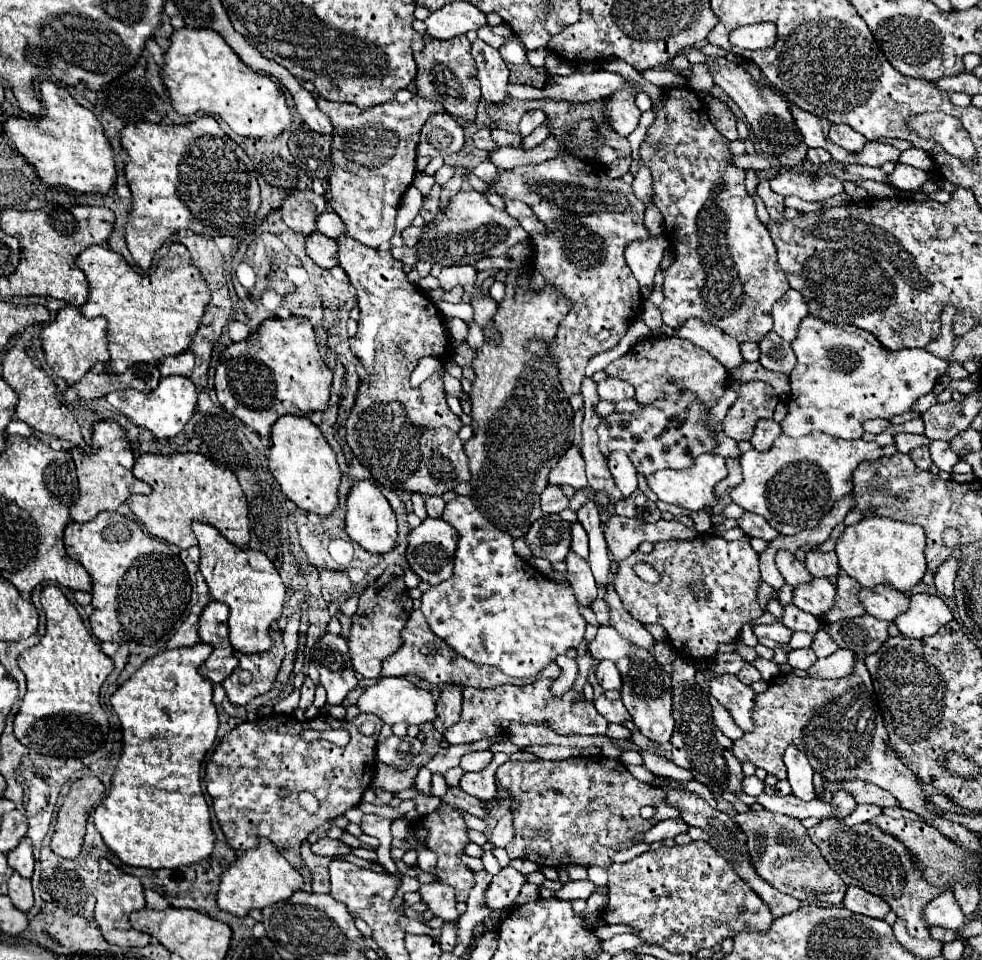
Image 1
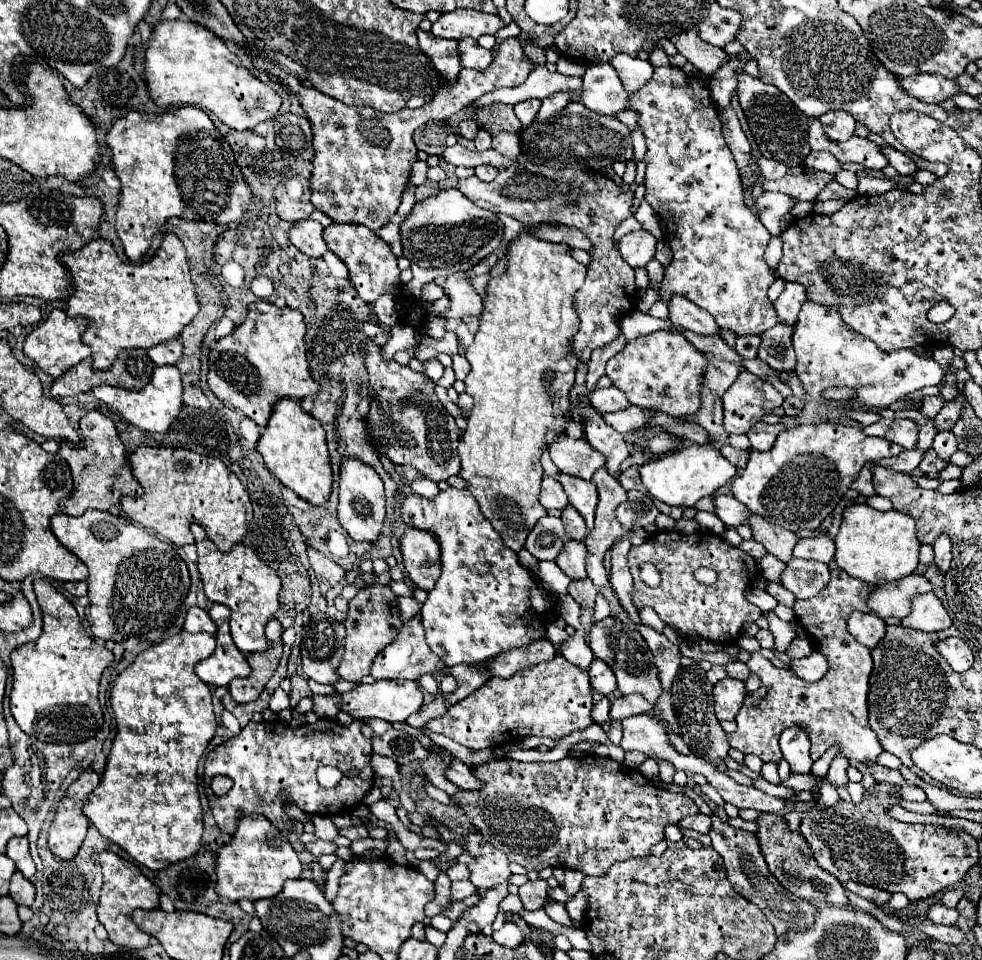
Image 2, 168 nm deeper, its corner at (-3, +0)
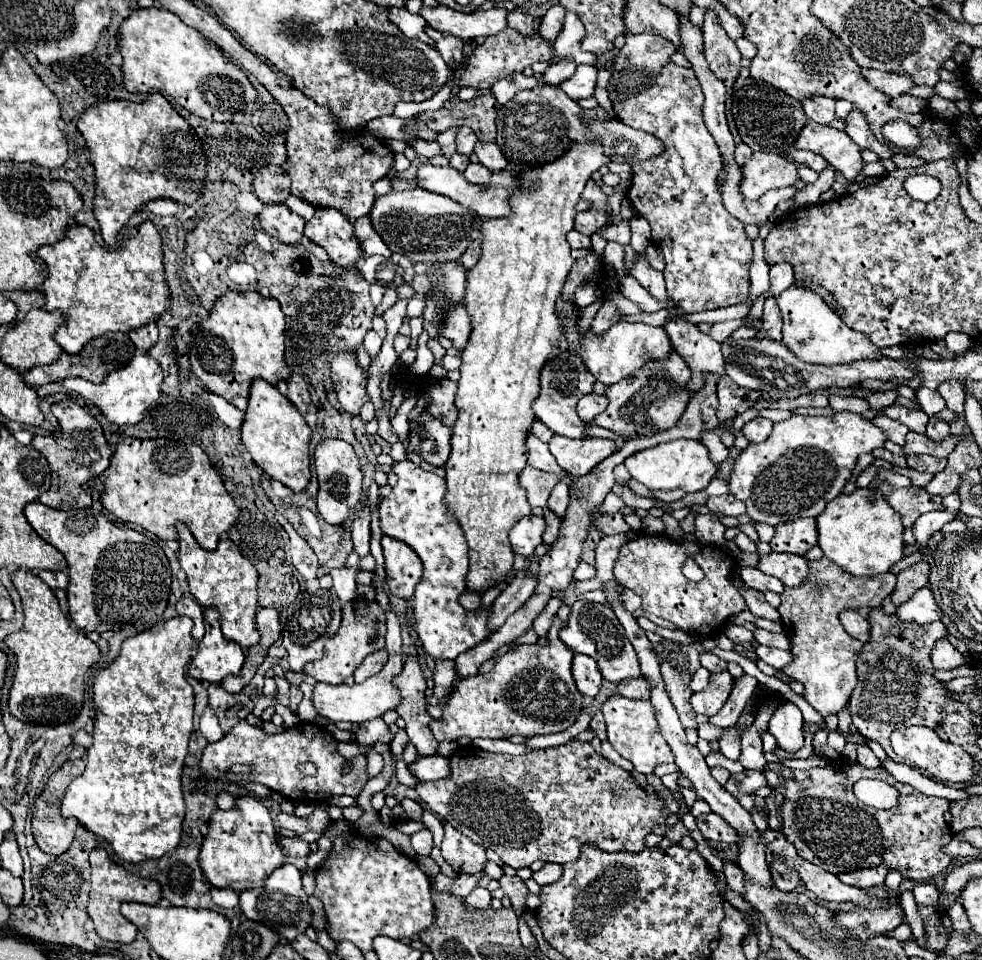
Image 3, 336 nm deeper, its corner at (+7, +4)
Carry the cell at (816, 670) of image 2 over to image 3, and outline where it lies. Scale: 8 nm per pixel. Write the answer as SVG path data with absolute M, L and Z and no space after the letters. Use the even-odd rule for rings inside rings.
M757 646L755 654L757 654L759 660L775 666L777 670L783 670L783 666L787 666L787 662L791 662L791 652L779 650L779 648L771 648L771 646Z

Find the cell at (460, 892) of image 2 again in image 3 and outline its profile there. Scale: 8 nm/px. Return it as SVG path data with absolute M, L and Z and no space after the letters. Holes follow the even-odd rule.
M485 872L479 874L461 874L455 882L453 882L453 890L451 894L455 896L469 896L473 892L473 888L477 886L477 882L485 876Z

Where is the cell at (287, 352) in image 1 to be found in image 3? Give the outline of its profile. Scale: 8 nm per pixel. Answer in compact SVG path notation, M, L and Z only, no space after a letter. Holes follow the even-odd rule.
M225 292L215 300L213 310L205 320L197 324L197 332L191 330L189 344L189 360L195 376L205 384L205 388L213 394L223 396L227 402L237 406L239 410L247 410L247 394L253 378L263 378L269 384L277 384L279 380L289 378L289 368L285 364L285 314L275 298L263 298L259 292Z

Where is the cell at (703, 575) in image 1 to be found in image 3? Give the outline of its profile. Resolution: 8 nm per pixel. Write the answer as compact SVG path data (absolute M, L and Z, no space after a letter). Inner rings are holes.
M643 534L621 548L613 572L621 586L631 588L635 594L641 596L643 612L669 620L685 632L697 636L713 636L723 628L729 616L747 610L747 604L729 580L735 566L735 560L729 554L725 554L721 548L707 546L701 548L693 560L705 574L701 582L691 582L683 576L681 568L685 564L685 552L677 542L671 542L665 536Z

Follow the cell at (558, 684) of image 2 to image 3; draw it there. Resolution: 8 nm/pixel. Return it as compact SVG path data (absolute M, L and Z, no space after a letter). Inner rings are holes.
M553 616L547 644L515 646L501 656L489 674L475 674L461 680L451 692L441 720L429 724L433 736L441 740L467 738L509 738L515 734L537 736L563 732L581 714L581 694L571 676L573 652L559 642L563 622Z

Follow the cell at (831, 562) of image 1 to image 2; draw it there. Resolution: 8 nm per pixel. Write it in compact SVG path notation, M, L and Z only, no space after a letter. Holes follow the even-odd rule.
M827 534L801 538L801 542L797 542L797 546L793 550L793 556L829 564L835 558L835 542Z

